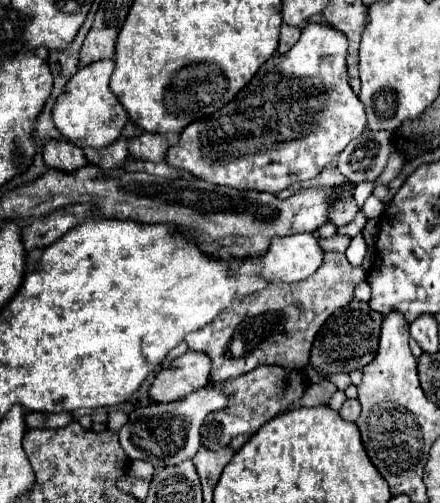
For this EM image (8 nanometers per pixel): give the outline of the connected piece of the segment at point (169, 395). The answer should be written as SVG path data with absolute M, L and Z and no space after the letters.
M187 350L169 368L161 370L155 376L151 384L151 396L157 402L181 400L187 394L207 386L209 372L211 372L209 354Z

